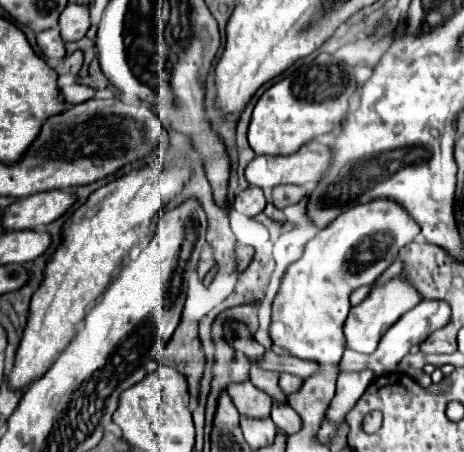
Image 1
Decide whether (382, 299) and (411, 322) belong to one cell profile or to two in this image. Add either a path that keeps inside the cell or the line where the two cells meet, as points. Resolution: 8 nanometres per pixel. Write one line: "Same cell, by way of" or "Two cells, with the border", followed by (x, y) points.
Two cells, with the border (384, 336), (389, 331), (389, 328), (392, 328), (393, 324), (396, 324), (401, 319), (401, 316), (404, 316), (409, 310), (417, 306), (422, 299)

